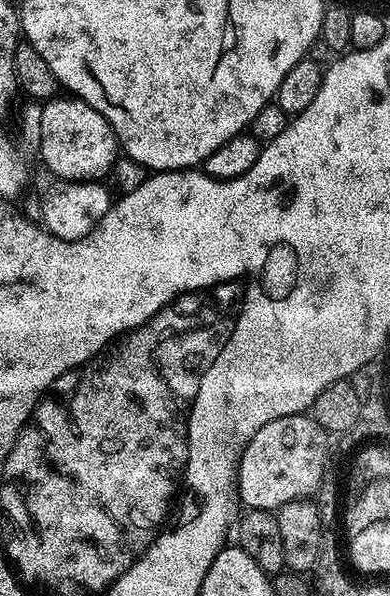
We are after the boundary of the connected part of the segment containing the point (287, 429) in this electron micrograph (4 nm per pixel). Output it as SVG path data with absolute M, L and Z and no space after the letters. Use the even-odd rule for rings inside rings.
M306 413L271 420L271 424L263 424L263 428L259 428L259 432L255 432L255 436L251 436L251 440L243 448L241 459L237 461L236 497L239 499L240 505L242 502L242 507L268 511L273 505L285 502L285 499L294 502L299 498L306 498L309 491L317 486L320 464L321 453L318 446L314 444L314 432Z

